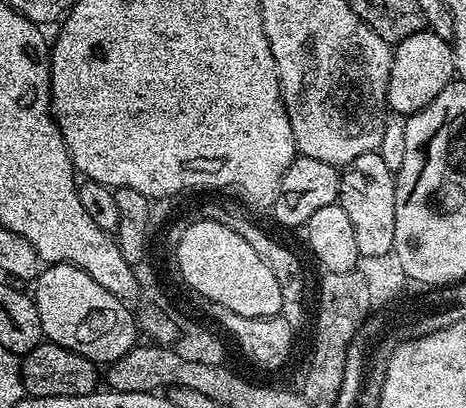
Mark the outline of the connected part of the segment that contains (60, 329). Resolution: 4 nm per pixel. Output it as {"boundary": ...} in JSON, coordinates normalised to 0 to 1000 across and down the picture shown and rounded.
{"boundary":[[[109,647],[90,654],[69,699],[67,723],[84,760],[94,831],[161,868],[178,868],[178,877],[210,897],[232,897],[264,877],[264,868],[279,863],[296,841],[298,794],[277,767],[279,748],[221,711],[195,672],[178,672],[178,662],[161,652]]]}

